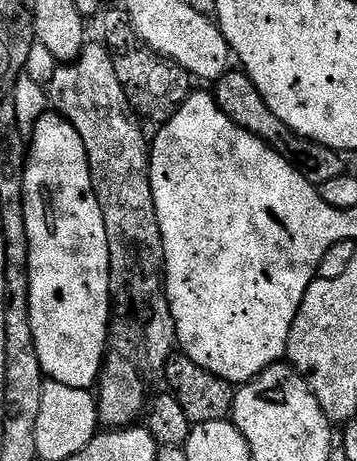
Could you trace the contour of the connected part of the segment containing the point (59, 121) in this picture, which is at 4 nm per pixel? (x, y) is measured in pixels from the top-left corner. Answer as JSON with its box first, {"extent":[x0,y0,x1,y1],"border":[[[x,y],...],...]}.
{"extent":[23,113,111,391],"border":[[[46,113],[39,117],[32,129],[27,143],[23,201],[29,242],[31,333],[35,333],[39,365],[46,380],[88,391],[101,378],[101,369],[107,358],[105,342],[111,339],[107,225],[103,225],[103,209],[99,209],[99,201],[91,185],[91,169],[87,165],[83,137],[75,133],[75,125],[59,114]]]}

